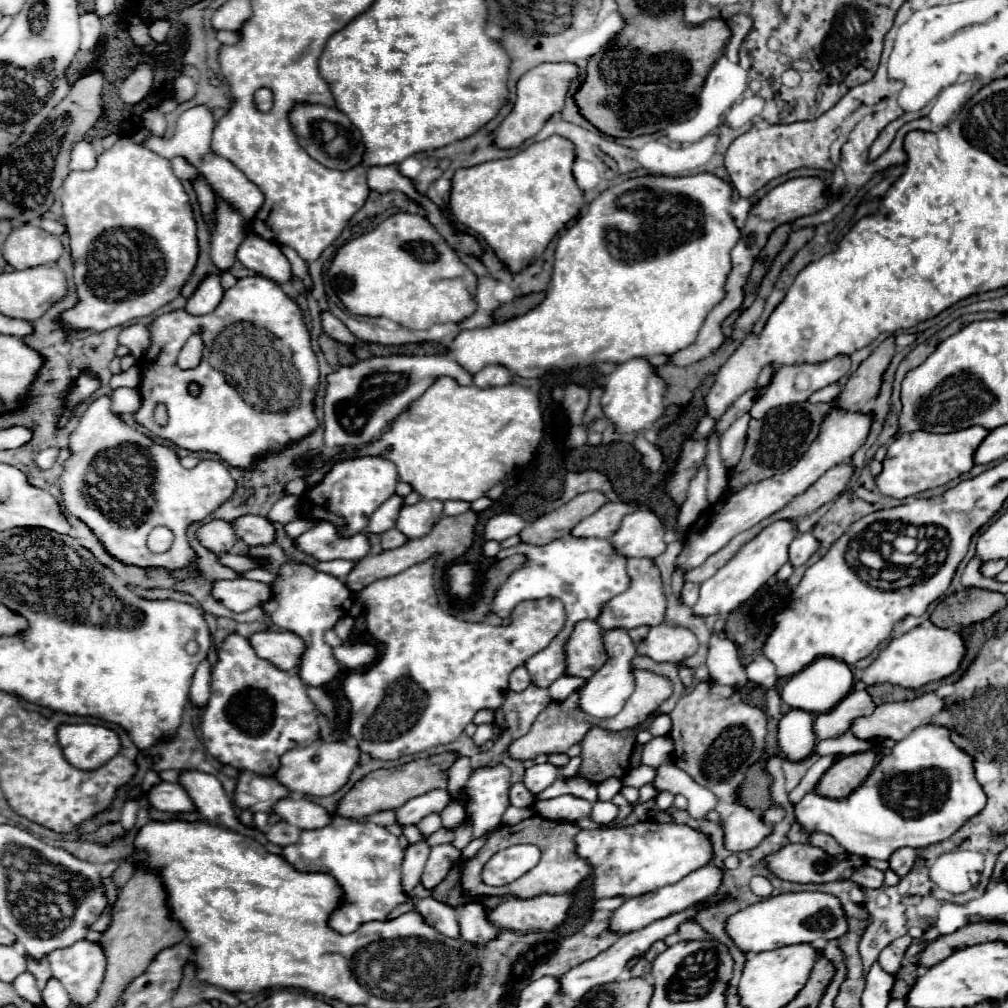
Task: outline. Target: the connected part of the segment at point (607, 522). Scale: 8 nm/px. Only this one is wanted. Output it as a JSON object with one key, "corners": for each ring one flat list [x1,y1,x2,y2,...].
{"corners":[[624,502,604,504,596,514,578,522,570,534,574,538,608,538,618,530,620,520,634,508,636,506,628,506]]}

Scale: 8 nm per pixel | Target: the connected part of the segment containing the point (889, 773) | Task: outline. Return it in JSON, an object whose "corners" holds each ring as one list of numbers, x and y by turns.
{"corners":[[924,724,912,730,908,738,902,738,892,746,892,752,882,756,870,776,846,798,834,800,810,790,796,806,796,824,804,834,824,832,830,834,846,852,868,856,876,860,888,860,898,848,926,848,930,844,950,838,968,818,978,814,986,806,986,794,974,778,972,758,958,750,950,740,950,730,934,724]]}

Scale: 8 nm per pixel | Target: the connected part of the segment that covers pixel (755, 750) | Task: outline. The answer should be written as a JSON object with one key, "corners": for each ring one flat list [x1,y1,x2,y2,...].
{"corners":[[704,680,680,698,670,720,672,730,668,736,674,742,672,762,700,786,706,786,716,794,716,812,720,814,724,828,724,848,730,852,756,848,770,834,770,826,762,822,760,814,740,806,736,798,738,786,744,782,752,760,758,760,764,752,766,712,744,704,732,686,720,686,714,680]]}

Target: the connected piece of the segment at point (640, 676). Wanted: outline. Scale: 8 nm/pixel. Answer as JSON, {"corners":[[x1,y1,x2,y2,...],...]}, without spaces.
{"corners":[[636,670,634,672,636,690,626,700,624,708,608,720,594,720,596,726,610,730,610,732,622,732,636,728,642,724,652,712,658,710,658,706,670,698,672,694,672,682,666,676,648,672,648,670]]}

